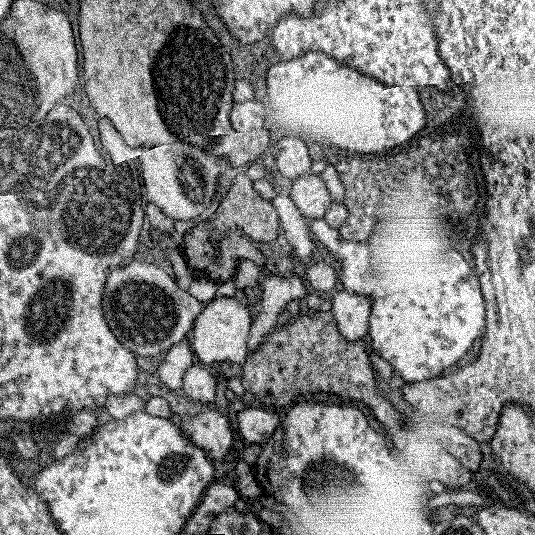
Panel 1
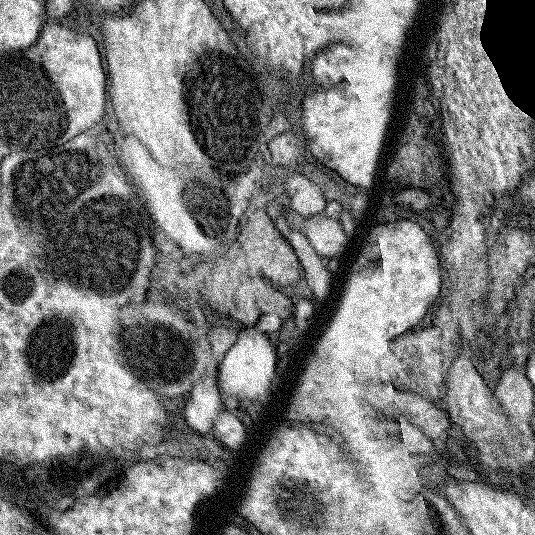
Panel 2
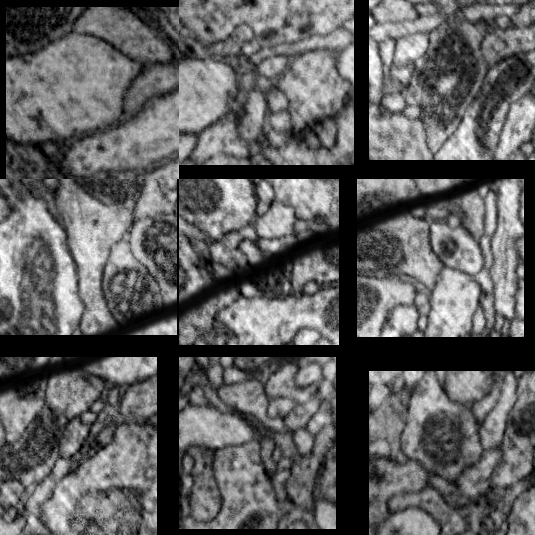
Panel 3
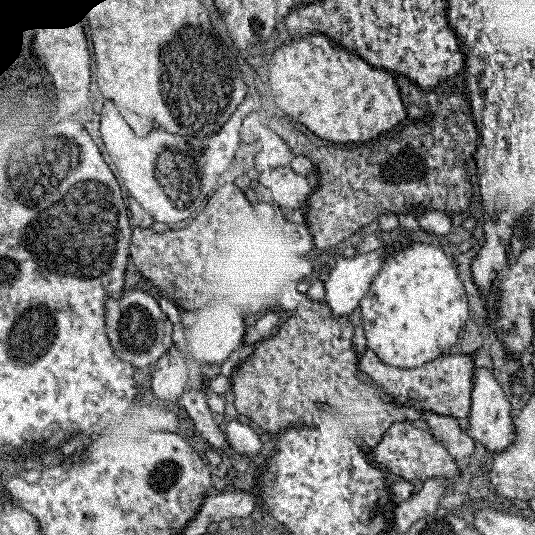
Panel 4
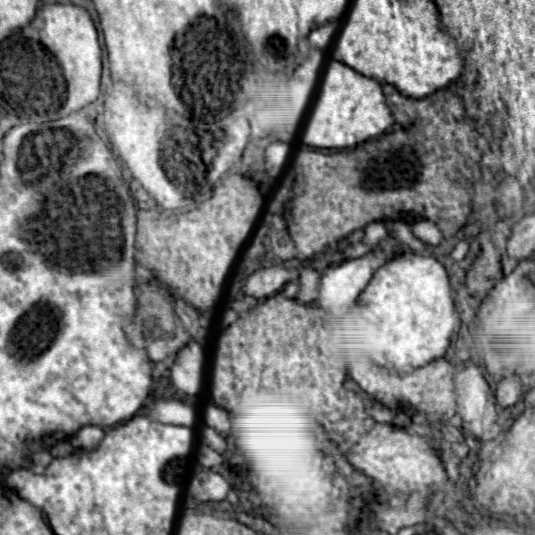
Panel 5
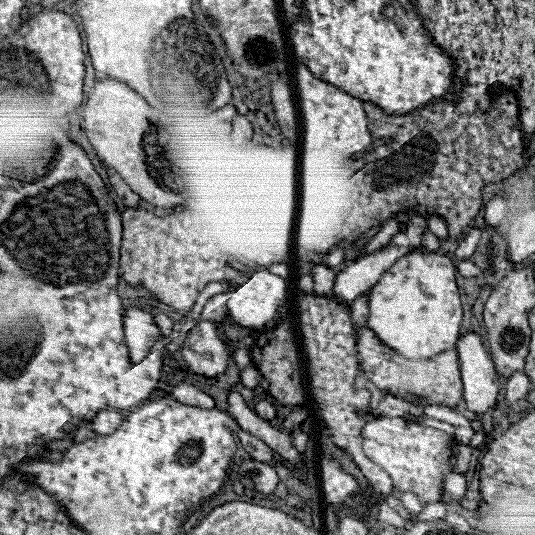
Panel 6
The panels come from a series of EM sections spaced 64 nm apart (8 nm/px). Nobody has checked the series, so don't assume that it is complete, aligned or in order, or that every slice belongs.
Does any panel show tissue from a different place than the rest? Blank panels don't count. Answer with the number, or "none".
3

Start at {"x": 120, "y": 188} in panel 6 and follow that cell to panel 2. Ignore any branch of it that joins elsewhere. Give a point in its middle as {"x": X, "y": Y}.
{"x": 169, "y": 248}

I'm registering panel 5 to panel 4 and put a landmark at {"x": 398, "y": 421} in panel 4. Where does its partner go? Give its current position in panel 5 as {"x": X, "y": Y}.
{"x": 386, "y": 428}

